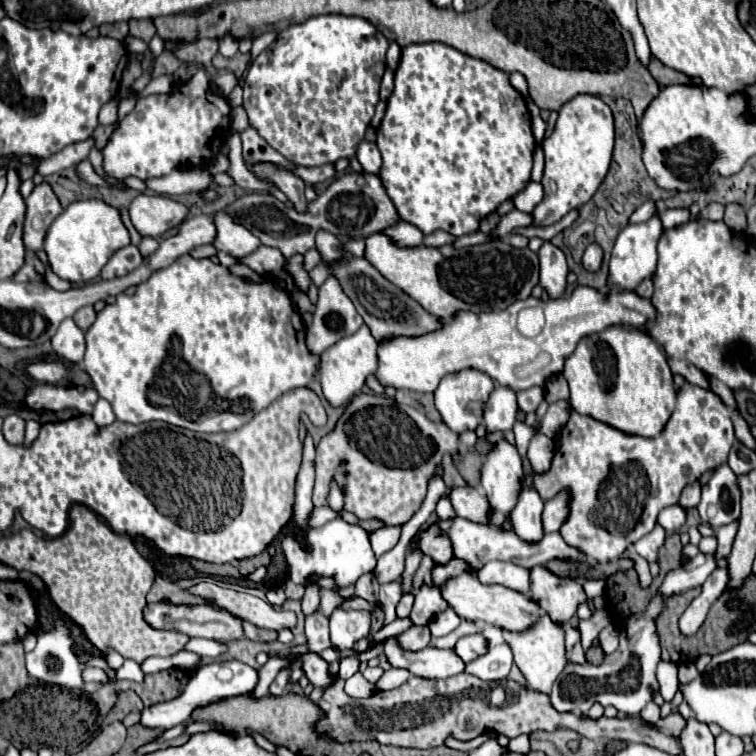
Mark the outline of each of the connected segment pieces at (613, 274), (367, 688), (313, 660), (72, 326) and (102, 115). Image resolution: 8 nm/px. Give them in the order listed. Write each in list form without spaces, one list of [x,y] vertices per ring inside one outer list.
[[[651,216],[647,222],[641,222],[641,224],[627,224],[619,232],[619,236],[615,240],[615,246],[613,246],[613,252],[611,252],[611,260],[609,260],[607,290],[617,288],[617,290],[623,290],[623,292],[631,292],[631,290],[635,290],[635,286],[641,280],[649,278],[655,272],[659,232],[663,232],[659,216]]]
[[[357,672],[345,680],[345,692],[351,698],[369,698],[375,692],[375,686],[371,682],[367,682],[361,672]]]
[[[309,652],[309,654],[301,656],[299,660],[303,660],[303,670],[315,688],[329,688],[333,684],[333,676],[329,674],[329,666],[323,658]]]
[[[67,318],[61,322],[57,334],[51,338],[53,350],[67,362],[71,364],[79,364],[83,360],[85,354],[85,338],[83,332],[77,328],[77,324]]]
[[[111,100],[102,106],[98,114],[98,122],[101,125],[110,125],[118,122],[118,103]]]

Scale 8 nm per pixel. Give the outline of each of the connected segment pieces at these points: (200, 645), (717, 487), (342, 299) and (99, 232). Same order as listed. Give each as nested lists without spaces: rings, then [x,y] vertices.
[[[193,638],[187,642],[185,650],[193,650],[193,652],[199,652],[201,656],[209,656],[211,654],[211,646],[209,646],[211,640],[205,640],[205,638]]]
[[[721,464],[711,476],[711,480],[703,486],[697,510],[703,522],[719,528],[739,518],[739,500],[741,494],[735,482],[735,474],[727,464]]]
[[[327,278],[319,288],[319,300],[313,314],[313,324],[307,330],[307,348],[311,354],[321,354],[345,336],[355,334],[363,326],[351,300],[343,294],[335,278]]]
[[[87,200],[73,202],[53,220],[43,242],[43,252],[47,254],[53,274],[67,282],[81,284],[95,280],[113,252],[127,246],[129,242],[129,232],[121,222],[119,210],[105,204],[103,200]]]

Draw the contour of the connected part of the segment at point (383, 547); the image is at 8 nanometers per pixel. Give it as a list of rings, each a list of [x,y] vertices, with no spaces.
[[[383,526],[379,530],[371,530],[369,540],[371,540],[371,548],[373,548],[375,556],[381,556],[383,552],[391,550],[397,544],[399,528],[397,526]]]

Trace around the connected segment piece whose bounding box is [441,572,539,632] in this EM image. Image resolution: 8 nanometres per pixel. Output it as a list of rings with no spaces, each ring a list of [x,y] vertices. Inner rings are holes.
[[[461,572],[459,576],[449,578],[445,586],[441,588],[441,596],[449,604],[449,608],[455,610],[459,618],[483,620],[483,622],[501,626],[503,630],[511,630],[511,632],[521,632],[527,626],[535,624],[535,618],[539,612],[539,606],[535,606],[535,602],[521,596],[519,592],[507,590],[505,586],[485,586],[477,580],[477,576],[469,572]]]

